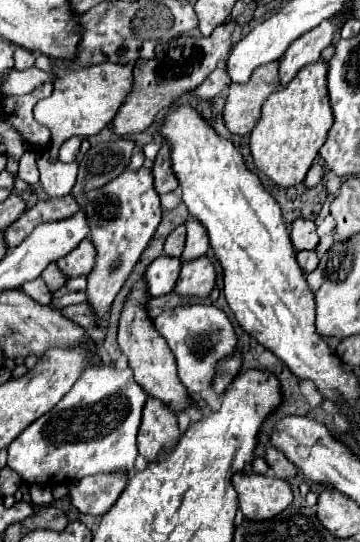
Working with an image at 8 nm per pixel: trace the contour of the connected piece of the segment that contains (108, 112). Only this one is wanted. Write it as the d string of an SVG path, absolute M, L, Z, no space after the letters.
M96 64L84 66L80 70L58 70L56 80L52 82L54 90L48 98L42 98L34 108L34 118L48 126L52 132L50 156L52 160L58 158L58 148L72 136L88 138L98 134L104 126L112 122L118 108L122 106L130 86L132 86L132 66L118 66L118 64Z

